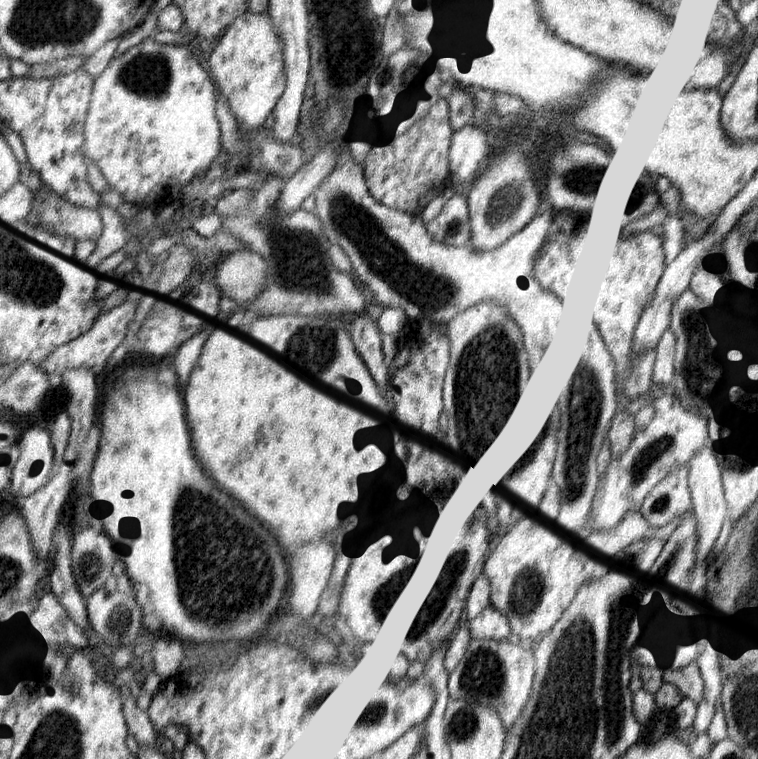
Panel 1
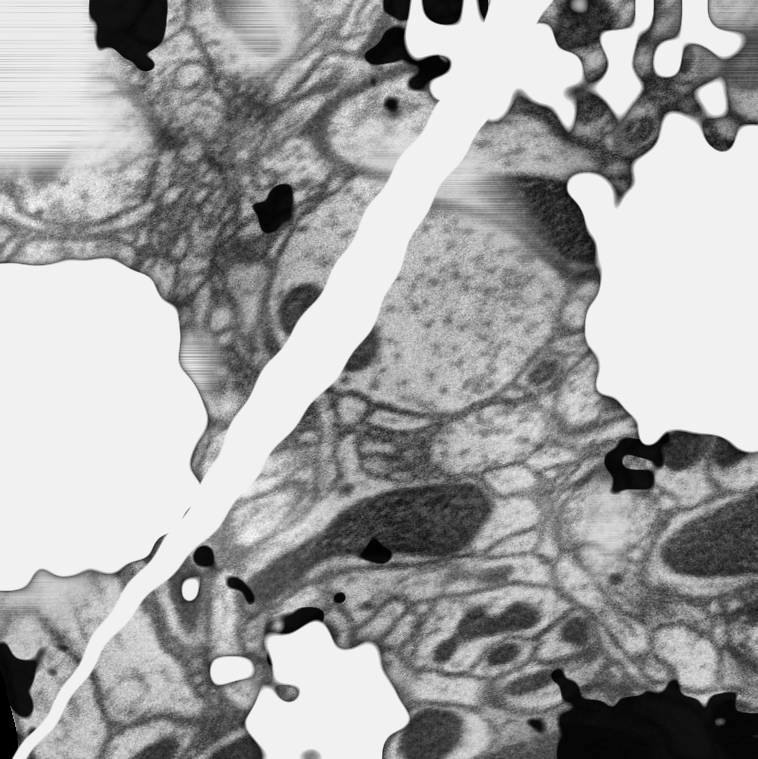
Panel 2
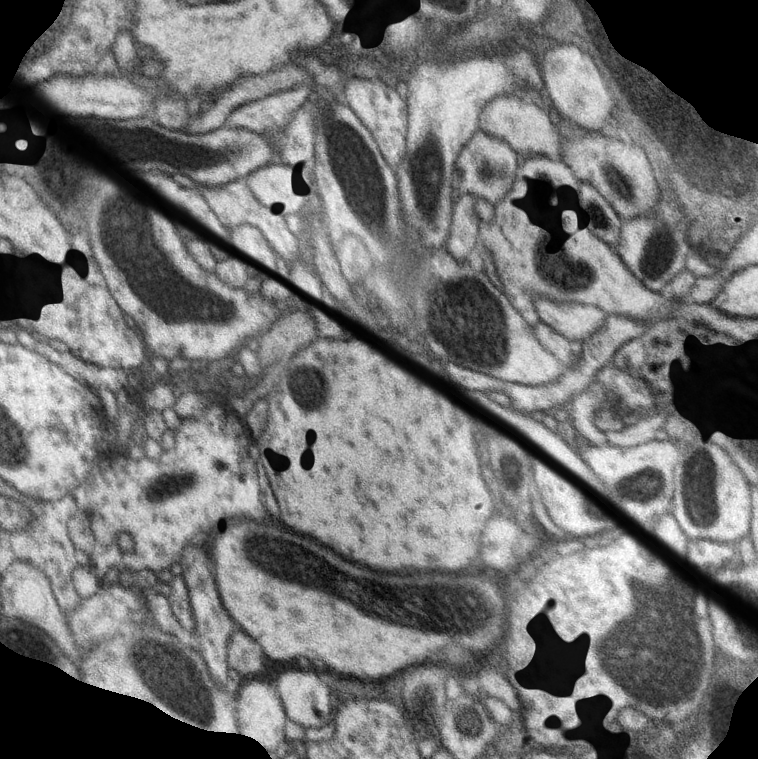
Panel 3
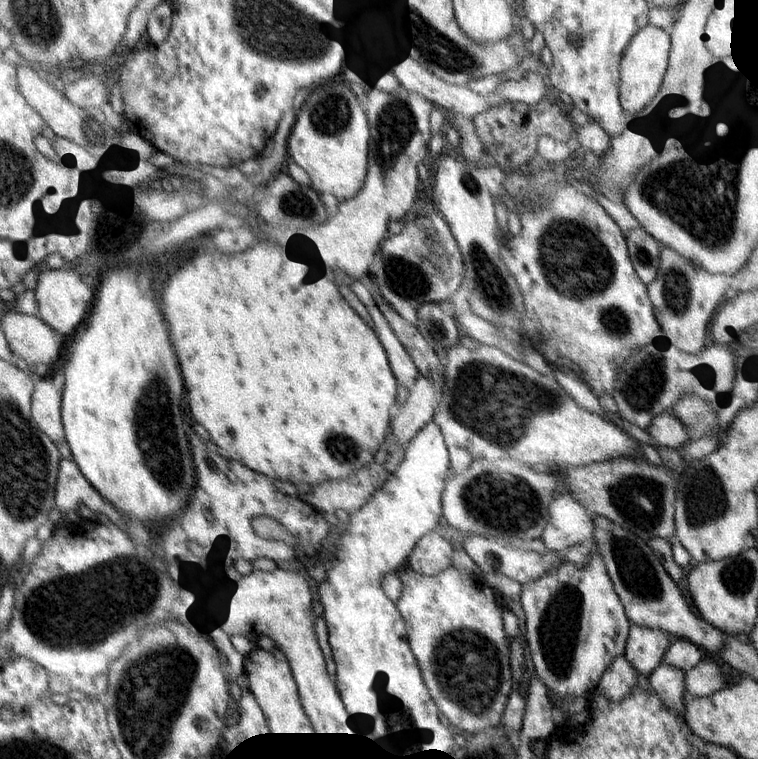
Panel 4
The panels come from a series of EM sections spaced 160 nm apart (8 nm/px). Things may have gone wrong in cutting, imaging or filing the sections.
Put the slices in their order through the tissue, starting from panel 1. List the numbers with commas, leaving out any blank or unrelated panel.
1, 2, 3, 4

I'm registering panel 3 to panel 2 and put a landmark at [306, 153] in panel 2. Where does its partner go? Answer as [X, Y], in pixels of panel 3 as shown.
[240, 526]

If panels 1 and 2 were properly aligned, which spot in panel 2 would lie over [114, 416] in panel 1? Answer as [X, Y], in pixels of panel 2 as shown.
[404, 112]

